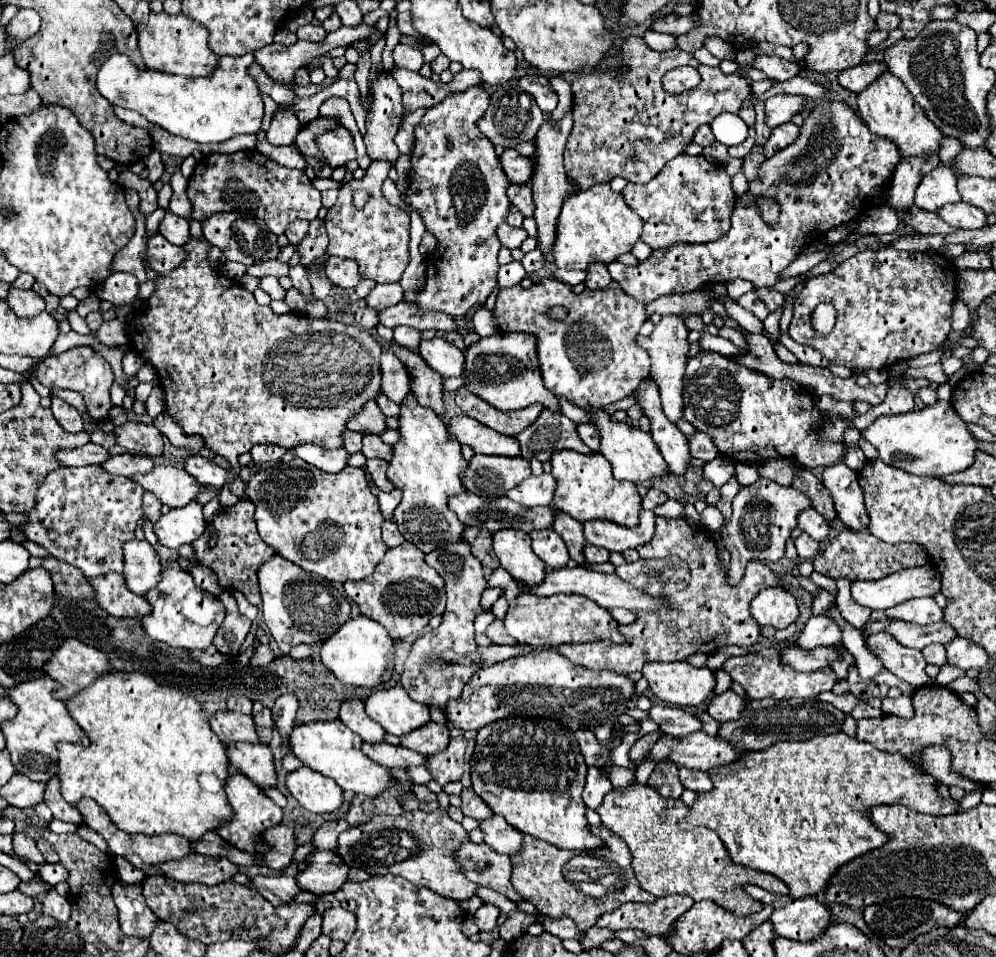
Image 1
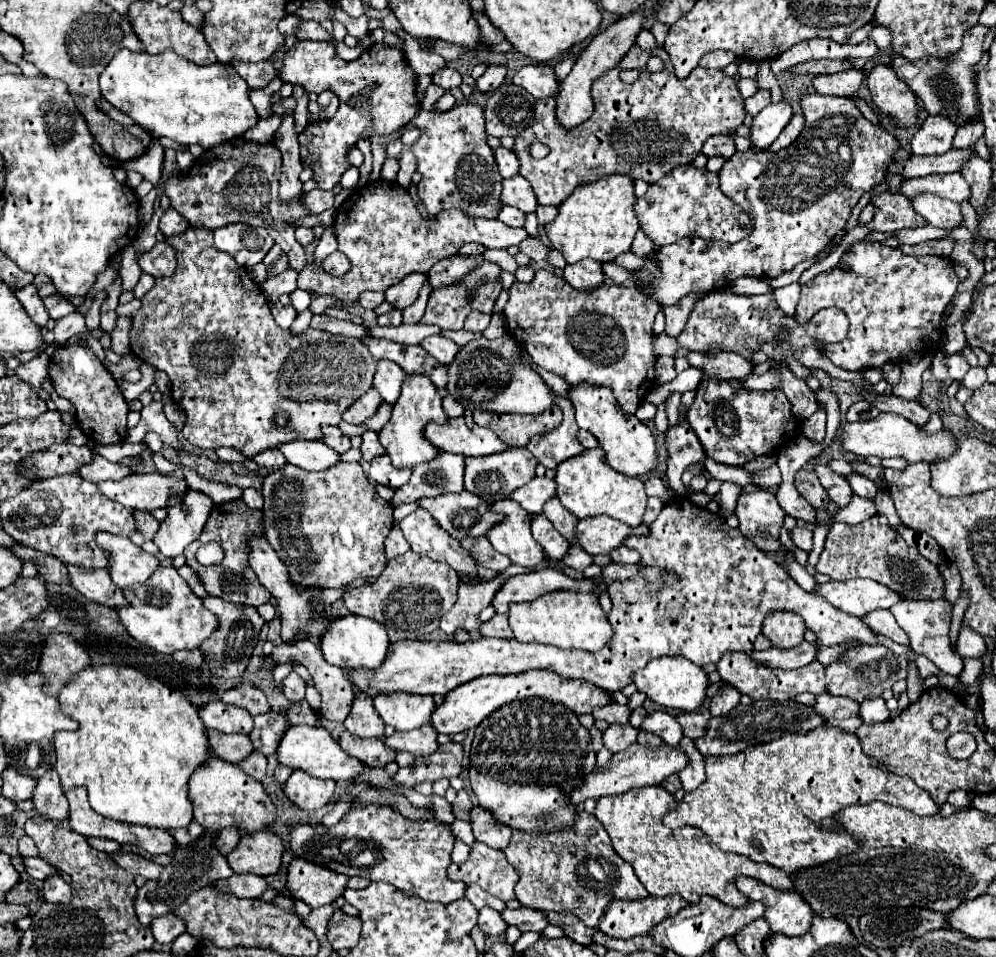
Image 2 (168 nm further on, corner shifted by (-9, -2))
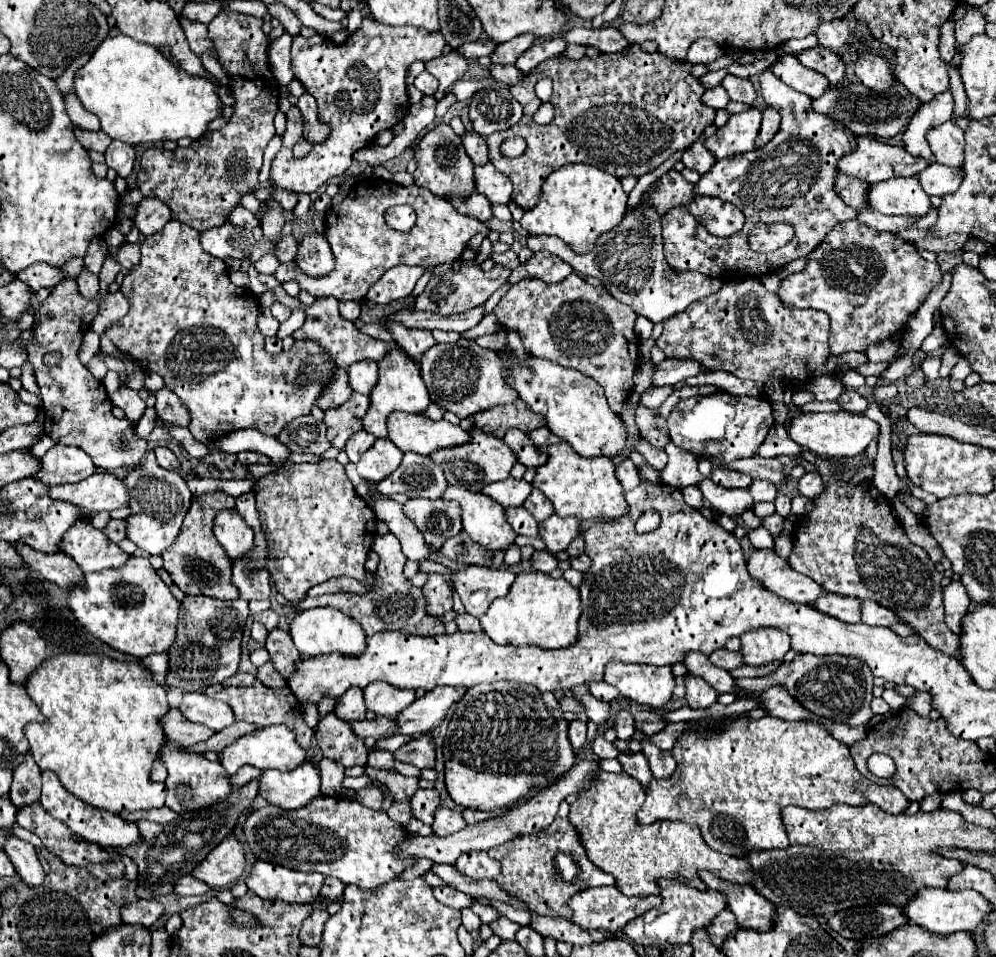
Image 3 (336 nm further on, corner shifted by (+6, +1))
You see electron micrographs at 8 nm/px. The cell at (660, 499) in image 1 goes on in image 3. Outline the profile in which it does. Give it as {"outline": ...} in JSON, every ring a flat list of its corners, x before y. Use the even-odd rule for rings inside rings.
{"outline":[[625,458,625,460,621,460,619,464,617,464,617,468,615,468,615,472,617,472,617,478,619,478,619,482,623,484,623,490,633,490,633,488,637,488,639,484,641,484,641,476,639,476,639,470,637,470,637,466,629,460,629,458]]}

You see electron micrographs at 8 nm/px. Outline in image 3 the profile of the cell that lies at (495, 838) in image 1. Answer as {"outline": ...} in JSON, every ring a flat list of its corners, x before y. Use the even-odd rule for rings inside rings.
{"outline":[[437,808,437,814,435,814,435,822,433,822,433,832,437,836,449,836,449,834,455,834,459,830,463,830,467,826,461,810,451,810,451,808]]}

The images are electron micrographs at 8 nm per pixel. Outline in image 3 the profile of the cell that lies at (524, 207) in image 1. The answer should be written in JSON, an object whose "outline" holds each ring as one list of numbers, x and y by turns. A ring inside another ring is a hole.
{"outline":[[475,166,475,178,477,178,477,192,485,194,489,202,493,204,507,204,511,200,511,186,509,178,501,174,495,166]]}

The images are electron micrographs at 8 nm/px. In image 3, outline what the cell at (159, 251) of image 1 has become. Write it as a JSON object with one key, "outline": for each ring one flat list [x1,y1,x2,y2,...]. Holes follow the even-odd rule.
{"outline":[[135,242,135,244,123,244,121,248,111,250,111,254,115,254,117,262,119,262,123,268,131,270,133,266,137,266,137,262,139,262,139,258,141,258,141,254,139,254,139,242]]}

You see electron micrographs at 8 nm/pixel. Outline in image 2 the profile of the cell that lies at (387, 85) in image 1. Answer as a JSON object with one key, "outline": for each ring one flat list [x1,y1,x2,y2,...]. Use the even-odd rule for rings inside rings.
{"outline":[[296,41,296,45,286,51,280,73,282,81,302,85,310,93,332,91,340,99,338,113,332,119,310,122,298,135,302,165,314,171,312,179,322,191,332,191,334,185,340,183,342,173,350,167,348,149,356,147,360,137,390,135,416,117,420,101,412,77,416,77,416,73,410,69,402,49,388,45,372,45,354,61,340,59,334,41]]}

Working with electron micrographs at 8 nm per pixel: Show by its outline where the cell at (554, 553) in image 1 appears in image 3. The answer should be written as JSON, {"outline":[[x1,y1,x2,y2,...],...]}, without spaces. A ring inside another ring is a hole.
{"outline":[[523,506,521,508,507,508,507,518,509,518,511,528,517,534,529,536,529,538,539,538,539,524]]}

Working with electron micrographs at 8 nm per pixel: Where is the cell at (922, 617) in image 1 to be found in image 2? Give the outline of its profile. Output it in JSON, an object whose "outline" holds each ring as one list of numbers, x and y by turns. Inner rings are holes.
{"outline":[[898,601,896,605,890,607,890,613,894,615,894,619,898,621,898,625,902,627,902,631,908,635,910,639,910,647,918,653,928,657,938,669,942,669,944,673,950,675,960,675,964,663,960,659,960,655,952,653,950,649,950,613,952,613,952,605,948,601]]}

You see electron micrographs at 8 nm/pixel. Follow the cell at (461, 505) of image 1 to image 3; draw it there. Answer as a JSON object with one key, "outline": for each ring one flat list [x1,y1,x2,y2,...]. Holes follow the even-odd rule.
{"outline":[[409,498,403,504,403,512,417,522,417,528,425,534,425,540,431,546,441,548,447,538,461,532,461,506,453,500]]}

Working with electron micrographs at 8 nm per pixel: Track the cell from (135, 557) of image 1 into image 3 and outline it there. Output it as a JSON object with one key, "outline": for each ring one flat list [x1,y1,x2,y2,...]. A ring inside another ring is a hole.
{"outline":[[89,520,75,522,65,532,61,550,69,554,85,574,117,570,131,558,117,544,113,544,101,530,93,528]]}

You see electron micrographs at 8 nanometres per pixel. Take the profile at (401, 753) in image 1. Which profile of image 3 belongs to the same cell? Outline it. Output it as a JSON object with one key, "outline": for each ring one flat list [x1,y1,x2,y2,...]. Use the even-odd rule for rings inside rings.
{"outline":[[335,714,319,720,315,728,315,740,325,758,341,762,345,768,365,766,367,764,367,748,363,740,353,734,351,724,339,720]]}

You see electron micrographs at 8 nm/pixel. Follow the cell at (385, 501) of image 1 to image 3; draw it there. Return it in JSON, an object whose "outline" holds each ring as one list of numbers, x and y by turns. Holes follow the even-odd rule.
{"outline":[[409,452,403,456,399,468,377,484,377,492,385,496,399,492,411,498,441,498,447,486,449,484,437,462,433,462,429,456]]}

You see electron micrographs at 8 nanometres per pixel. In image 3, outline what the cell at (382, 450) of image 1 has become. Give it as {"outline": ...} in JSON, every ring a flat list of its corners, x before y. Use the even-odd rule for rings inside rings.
{"outline":[[365,430,355,432,355,434,347,440,347,444,345,444,345,452,347,452,349,460,351,460,351,462,359,462,359,456,361,456,367,448,371,448,375,440,377,440,377,438,373,438,373,434,369,434,369,432,365,432]]}

